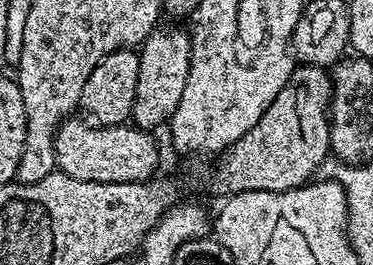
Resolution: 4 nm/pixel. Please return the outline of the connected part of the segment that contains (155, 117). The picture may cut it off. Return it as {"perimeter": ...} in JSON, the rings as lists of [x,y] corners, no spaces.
{"perimeter":[[[163,25],[155,28],[140,47],[140,77],[136,80],[136,100],[132,115],[133,125],[139,130],[153,131],[153,126],[169,123],[176,112],[176,104],[180,104],[180,96],[184,96],[184,84],[188,84],[188,68],[190,67],[190,36],[184,29],[173,30]]]}

